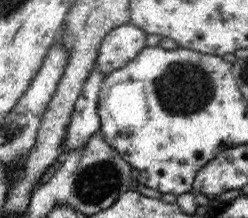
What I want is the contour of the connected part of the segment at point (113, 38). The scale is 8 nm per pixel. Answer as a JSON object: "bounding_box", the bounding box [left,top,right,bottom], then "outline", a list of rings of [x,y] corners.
{"bounding_box":[94,22,147,75],"outline":[[[129,22],[113,28],[98,49],[94,70],[107,75],[126,66],[147,46],[145,36],[141,28]]]}

